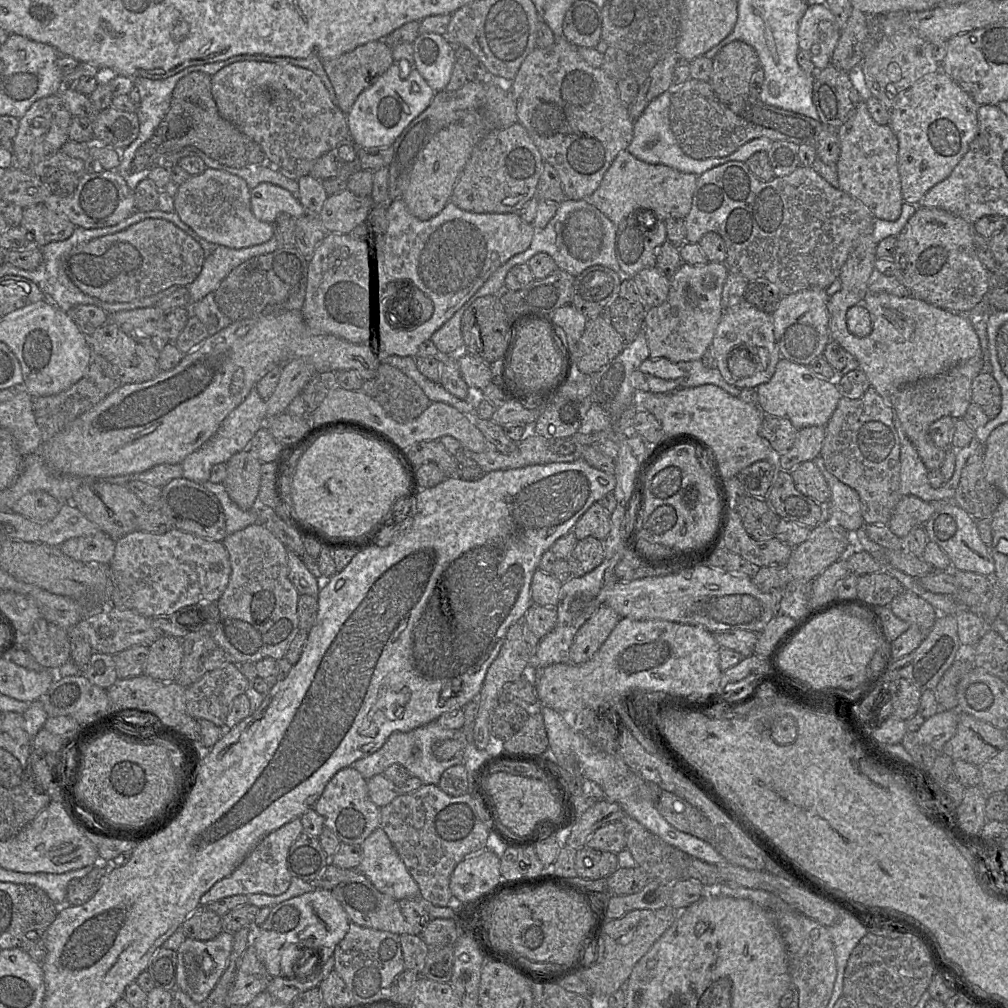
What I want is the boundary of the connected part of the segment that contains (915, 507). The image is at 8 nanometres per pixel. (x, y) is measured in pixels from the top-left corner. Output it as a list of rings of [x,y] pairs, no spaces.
[[[914,495],[901,496],[887,525],[896,536],[904,539],[913,528],[924,526],[938,509],[951,502],[925,502]]]

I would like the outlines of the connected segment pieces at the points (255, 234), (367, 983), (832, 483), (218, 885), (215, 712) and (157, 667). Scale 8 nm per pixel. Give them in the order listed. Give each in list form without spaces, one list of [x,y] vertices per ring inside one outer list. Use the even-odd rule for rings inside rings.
[[[206,168],[199,174],[190,176],[184,183],[179,185],[174,198],[175,212],[180,219],[187,224],[203,239],[219,246],[240,249],[263,244],[273,237],[271,223],[258,220],[251,211],[250,189],[244,179],[225,171]]]
[[[352,922],[345,937],[337,944],[333,957],[334,971],[345,982],[353,1002],[371,1002],[384,996],[389,997],[392,982],[405,970],[400,935]]]
[[[821,455],[812,461],[821,471],[831,491],[831,497],[827,505],[824,505],[823,521],[835,523],[853,535],[858,529],[864,527],[858,493],[826,469]]]
[[[296,818],[269,833],[246,856],[243,862],[227,877],[216,882],[200,899],[200,905],[235,895],[267,894],[278,896],[287,891],[292,876],[288,871],[287,858],[291,845],[303,833],[300,818]]]
[[[229,663],[205,673],[198,681],[185,687],[185,705],[189,716],[204,719],[225,728],[226,718],[232,708],[234,699],[246,692],[248,679],[240,672],[236,663]]]
[[[162,636],[149,649],[143,674],[162,682],[177,681],[183,659],[182,640]]]

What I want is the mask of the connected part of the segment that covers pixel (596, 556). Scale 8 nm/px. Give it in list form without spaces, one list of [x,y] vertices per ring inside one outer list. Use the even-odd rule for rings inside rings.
[[[588,536],[578,540],[565,560],[575,577],[580,577],[599,566],[604,559],[603,540]]]

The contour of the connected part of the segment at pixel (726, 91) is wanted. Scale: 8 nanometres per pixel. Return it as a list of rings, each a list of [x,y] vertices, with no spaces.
[[[734,40],[721,48],[712,59],[710,84],[723,103],[747,95],[753,74],[760,66],[756,50],[741,40]]]

